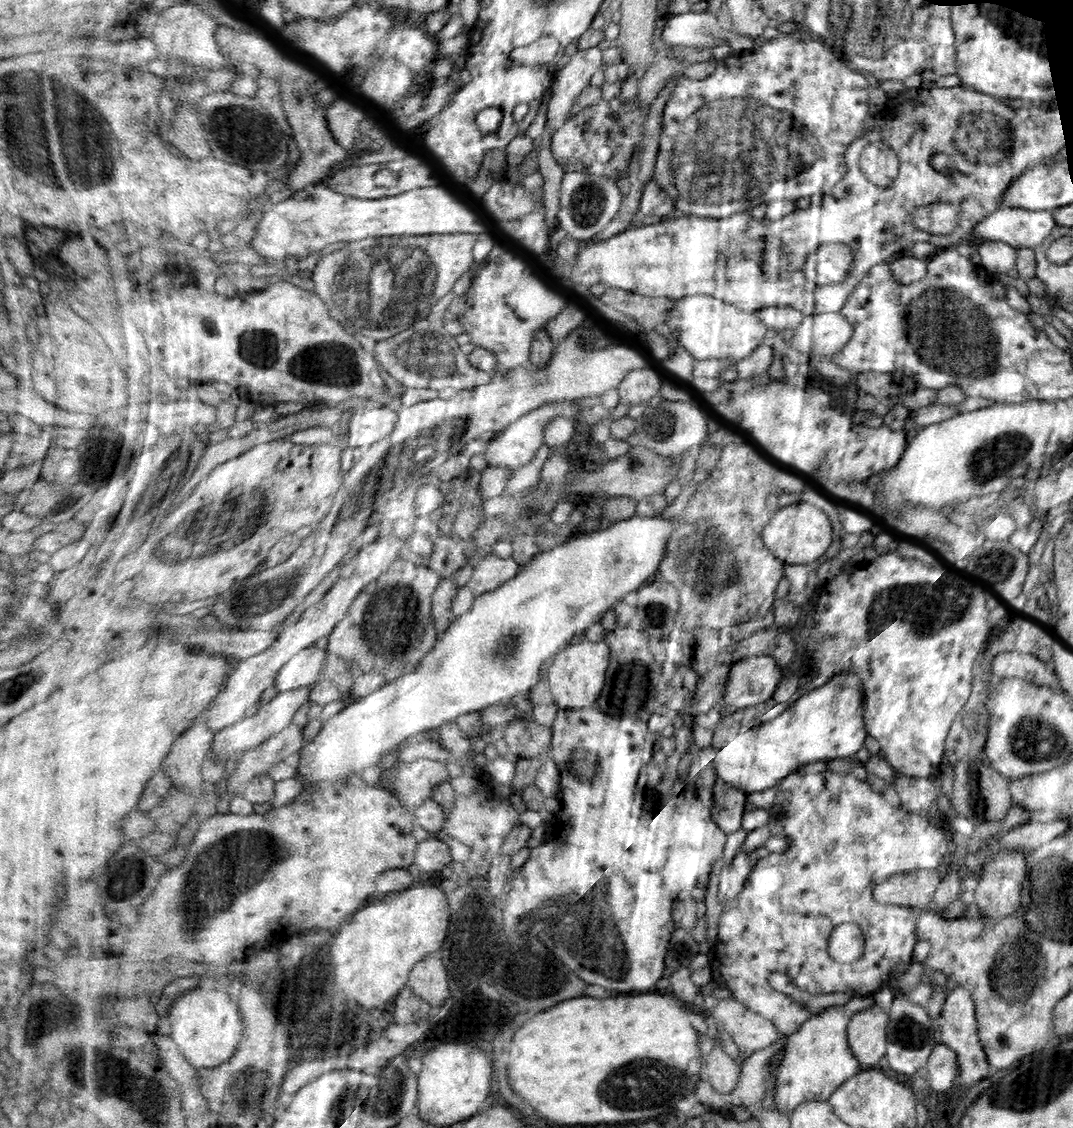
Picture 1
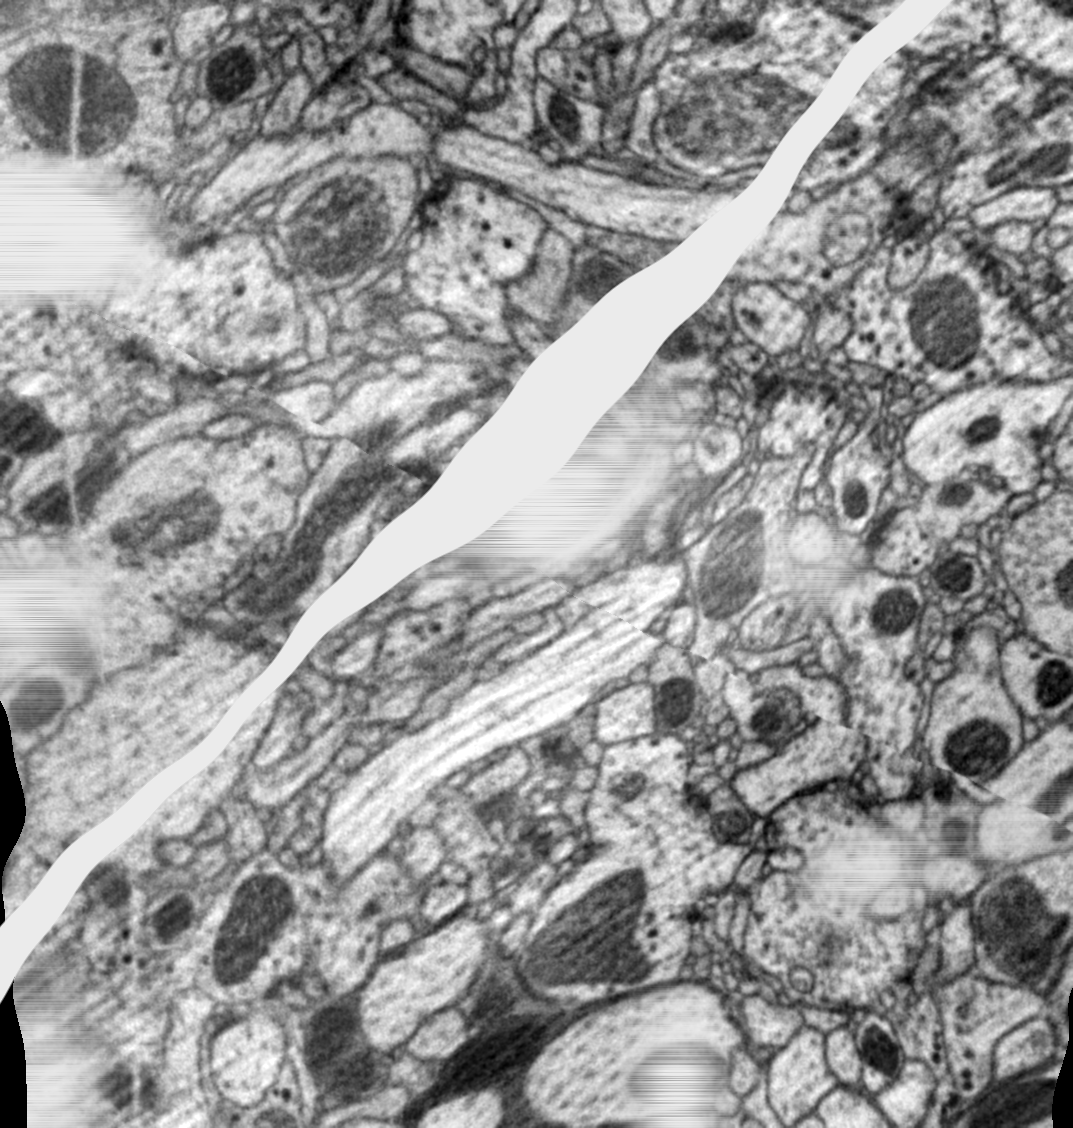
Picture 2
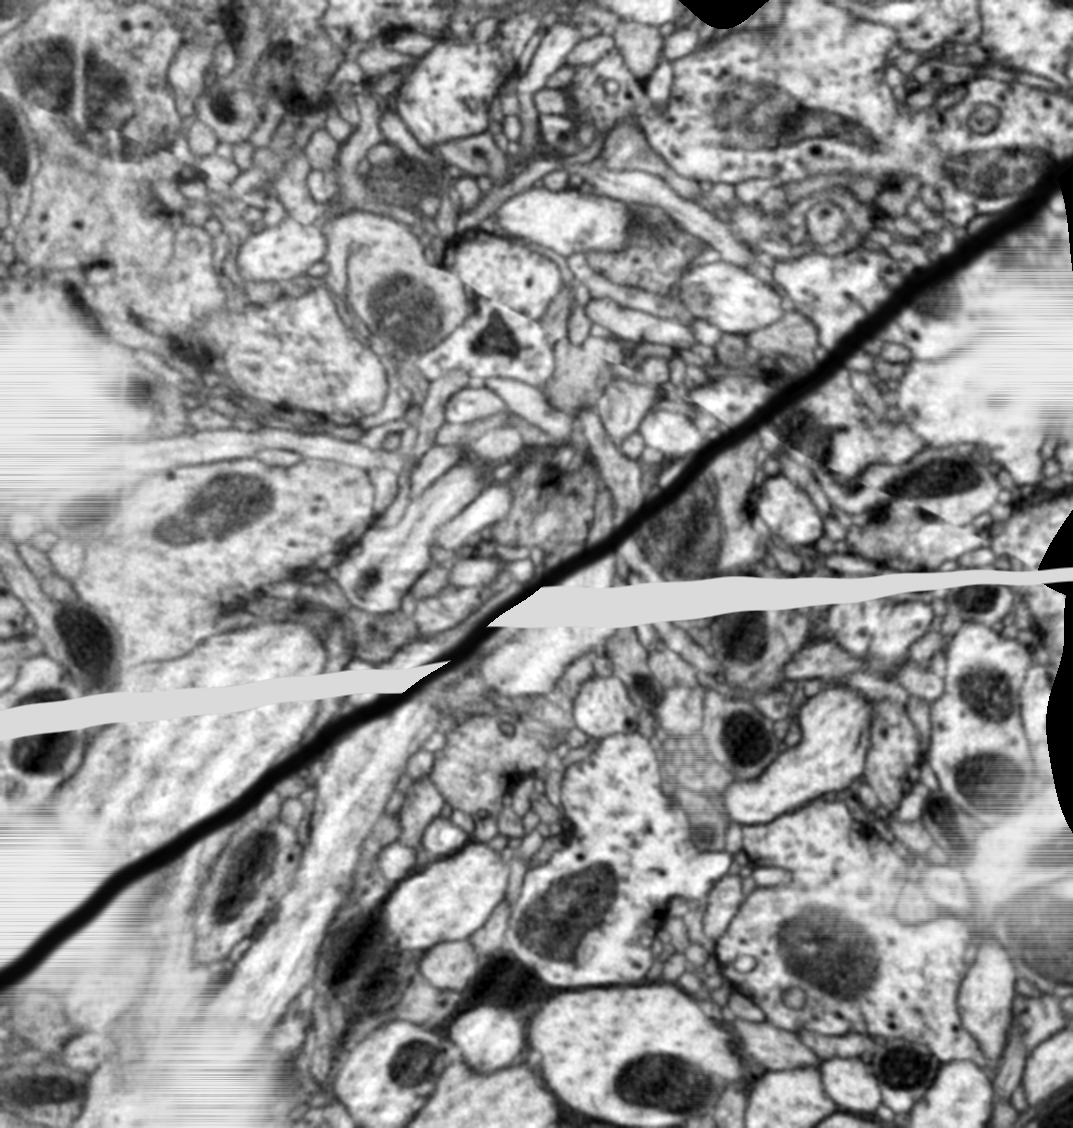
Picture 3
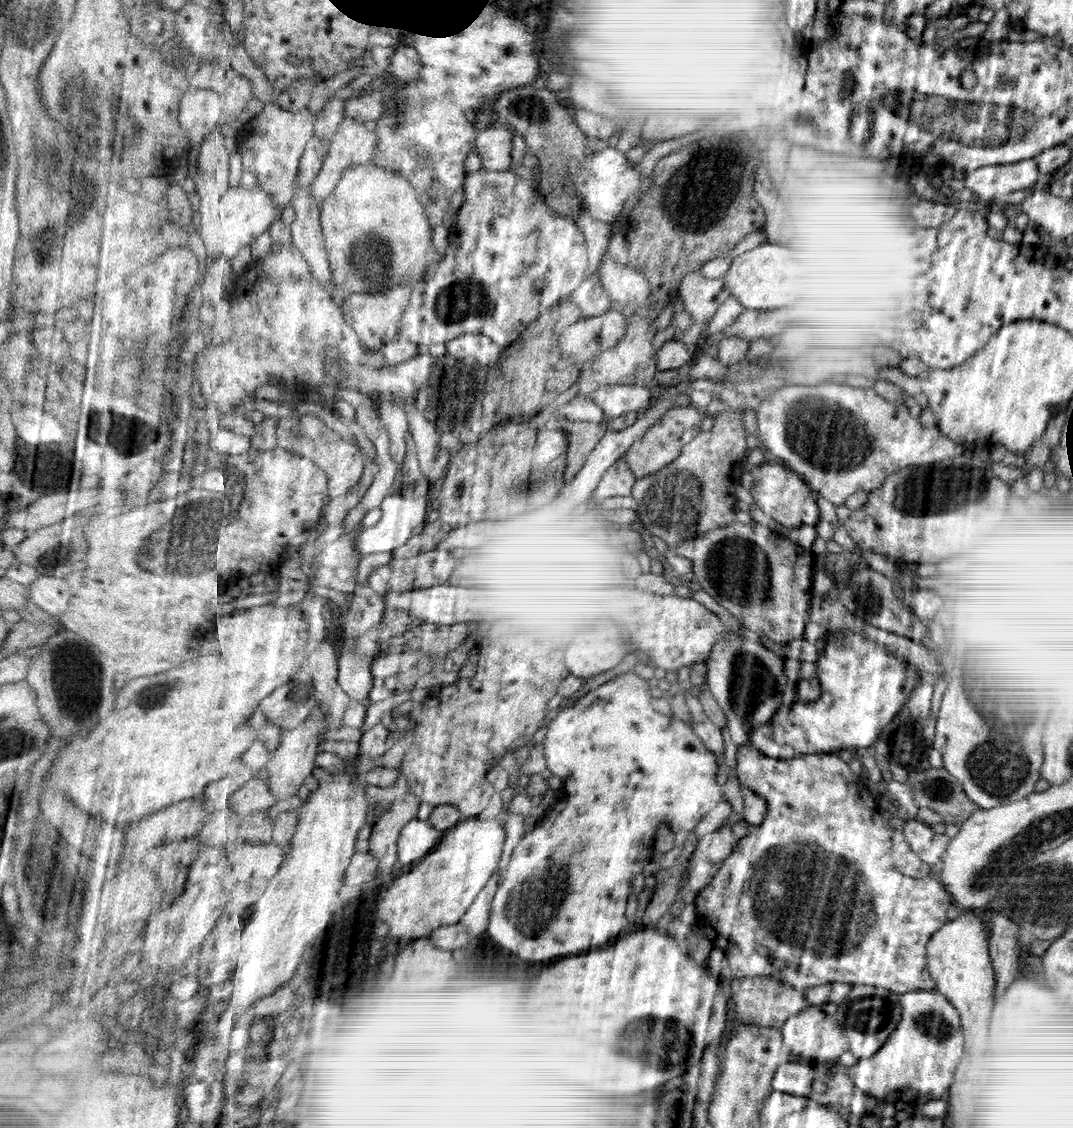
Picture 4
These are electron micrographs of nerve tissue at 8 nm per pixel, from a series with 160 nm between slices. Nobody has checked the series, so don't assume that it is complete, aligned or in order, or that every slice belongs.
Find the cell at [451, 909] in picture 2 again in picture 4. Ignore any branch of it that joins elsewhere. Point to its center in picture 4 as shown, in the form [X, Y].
[418, 839]

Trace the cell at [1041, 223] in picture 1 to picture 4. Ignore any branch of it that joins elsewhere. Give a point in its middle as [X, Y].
[990, 183]

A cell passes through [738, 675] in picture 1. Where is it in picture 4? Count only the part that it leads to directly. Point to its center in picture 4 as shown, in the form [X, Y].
[862, 681]

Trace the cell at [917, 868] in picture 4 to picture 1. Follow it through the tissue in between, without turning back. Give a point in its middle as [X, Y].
[915, 890]

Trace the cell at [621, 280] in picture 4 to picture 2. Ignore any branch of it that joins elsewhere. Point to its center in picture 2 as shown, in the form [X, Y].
[749, 358]

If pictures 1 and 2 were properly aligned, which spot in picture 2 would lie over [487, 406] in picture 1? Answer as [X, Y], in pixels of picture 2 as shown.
[451, 370]

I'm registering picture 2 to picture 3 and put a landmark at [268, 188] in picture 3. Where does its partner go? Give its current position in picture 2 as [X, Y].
[257, 148]

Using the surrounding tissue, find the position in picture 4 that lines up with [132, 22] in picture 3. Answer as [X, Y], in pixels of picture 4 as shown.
[156, 45]

